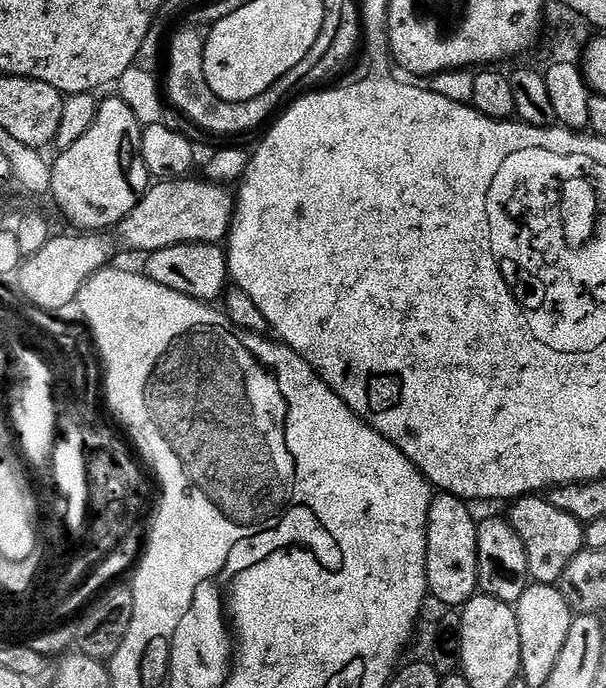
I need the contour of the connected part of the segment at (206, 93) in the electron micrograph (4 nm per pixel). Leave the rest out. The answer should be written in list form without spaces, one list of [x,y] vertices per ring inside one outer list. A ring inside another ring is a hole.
[[[195,27],[182,29],[173,38],[172,45],[169,48],[167,45],[166,48],[166,68],[168,64],[166,96],[171,107],[173,104],[173,109],[177,113],[186,110],[186,114],[190,114],[187,121],[189,125],[197,125],[202,131],[213,132],[216,136],[240,136],[243,132],[254,131],[255,128],[261,127],[260,129],[263,129],[277,115],[281,105],[293,95],[291,92],[297,91],[301,87],[296,76],[294,76],[294,70],[290,70],[282,79],[274,82],[274,86],[270,86],[266,98],[247,100],[241,104],[231,104],[225,100],[220,100],[210,90],[210,86],[204,77],[204,44],[208,40],[207,31],[203,27]]]

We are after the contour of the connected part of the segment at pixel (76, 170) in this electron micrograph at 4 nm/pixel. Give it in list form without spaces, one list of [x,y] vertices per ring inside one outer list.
[[[112,94],[109,100],[106,98],[100,100],[100,109],[94,118],[94,126],[90,126],[90,130],[86,130],[86,134],[82,134],[81,140],[74,142],[74,146],[63,149],[57,160],[51,161],[50,199],[52,198],[53,202],[60,207],[61,214],[76,227],[73,229],[83,230],[88,234],[112,230],[122,222],[122,218],[126,218],[126,214],[130,214],[130,210],[134,210],[138,199],[136,187],[139,186],[140,180],[149,179],[140,153],[141,131],[142,125],[138,122],[138,118],[134,118],[134,110],[130,110],[130,106],[126,106],[126,102],[121,100],[119,95]]]

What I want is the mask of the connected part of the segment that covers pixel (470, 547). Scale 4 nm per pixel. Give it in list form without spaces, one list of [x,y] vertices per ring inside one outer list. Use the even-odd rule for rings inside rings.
[[[440,492],[439,494],[433,495],[432,505],[430,506],[430,514],[428,515],[428,537],[426,538],[426,578],[428,579],[428,590],[431,599],[437,600],[440,604],[448,604],[449,609],[456,610],[461,606],[468,603],[473,596],[477,595],[480,583],[478,582],[478,534],[476,533],[478,527],[477,517],[472,517],[472,512],[465,501],[459,500],[457,496],[452,496],[449,492]]]

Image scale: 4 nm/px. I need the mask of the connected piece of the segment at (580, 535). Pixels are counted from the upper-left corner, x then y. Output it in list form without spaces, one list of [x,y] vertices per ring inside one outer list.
[[[540,494],[521,496],[519,500],[511,501],[509,508],[512,509],[506,513],[506,519],[518,538],[522,538],[522,546],[526,546],[529,577],[538,584],[559,585],[566,566],[570,566],[579,552],[585,551],[584,524],[558,510],[558,506]]]

